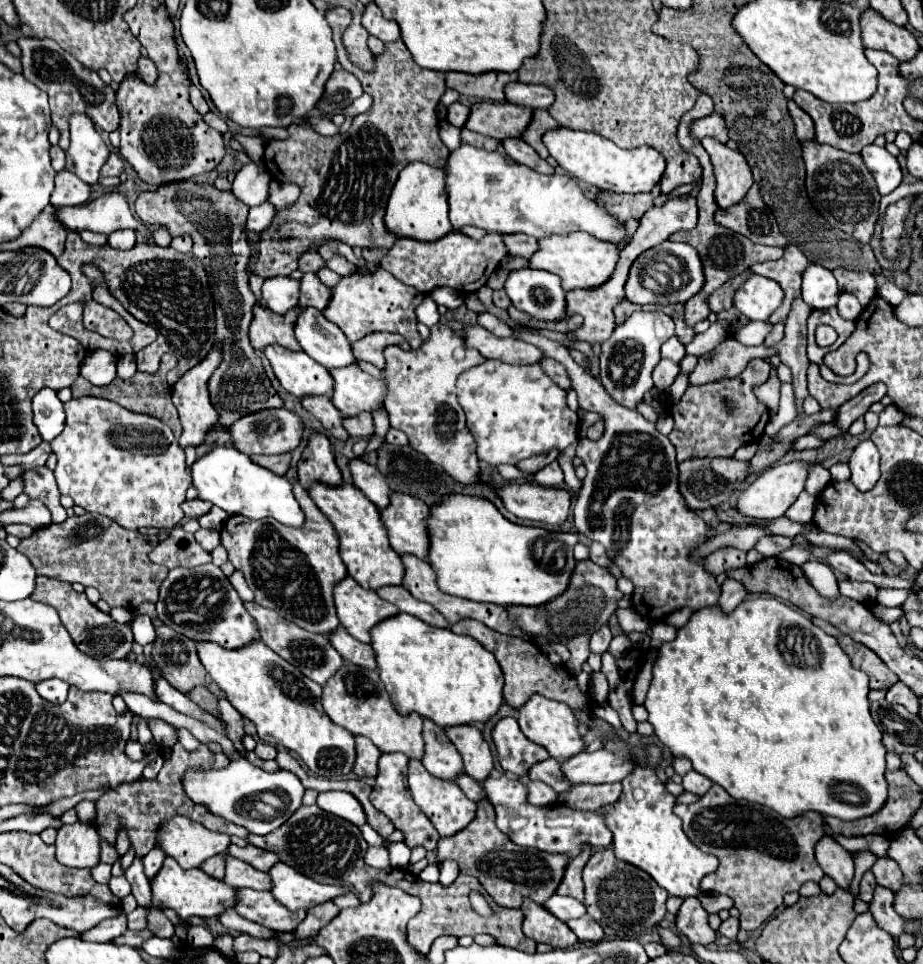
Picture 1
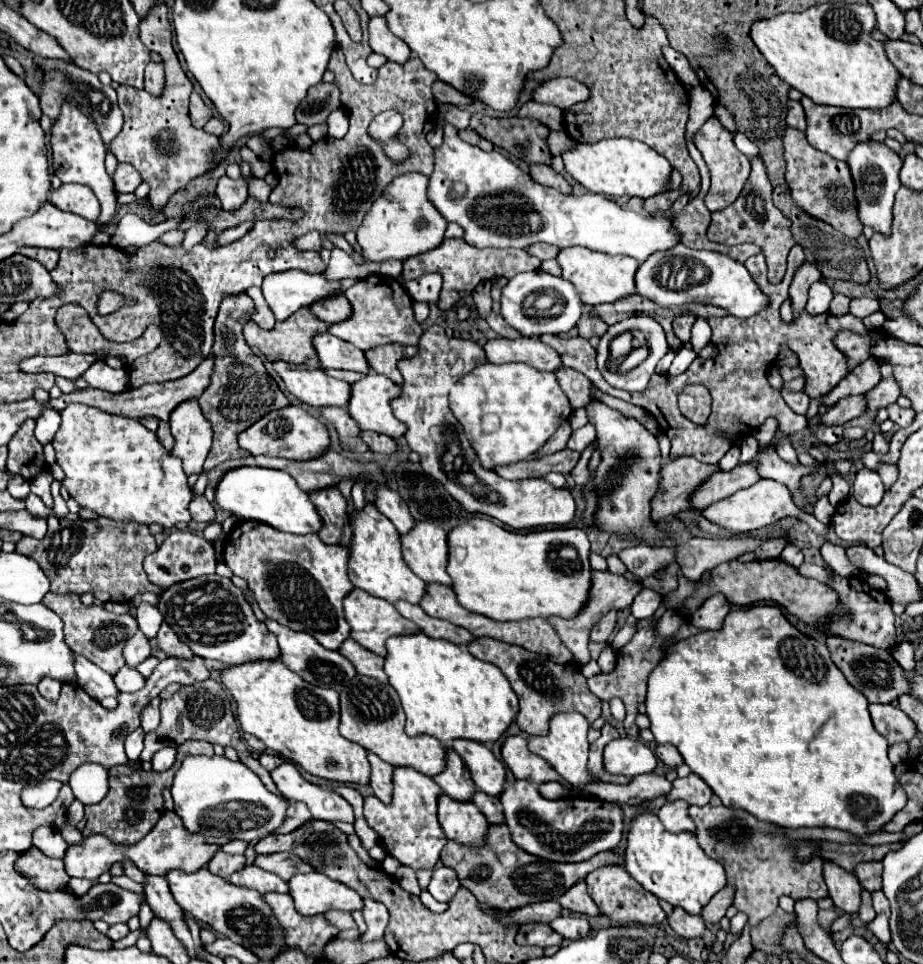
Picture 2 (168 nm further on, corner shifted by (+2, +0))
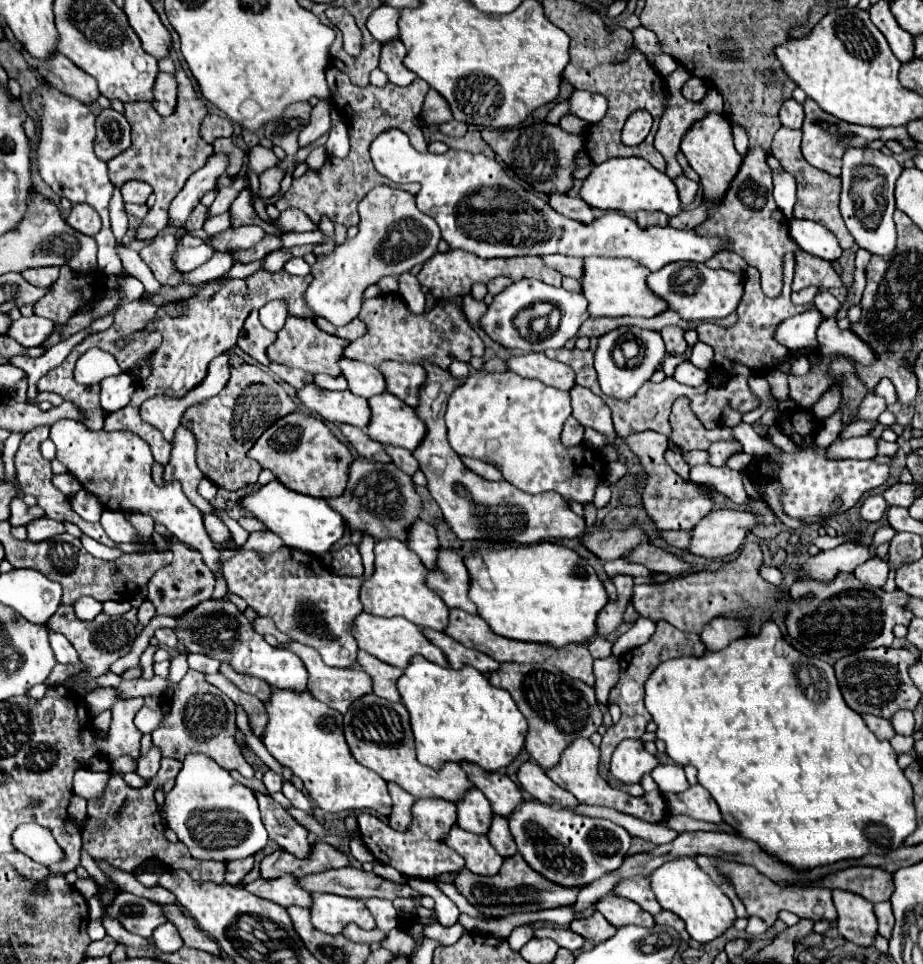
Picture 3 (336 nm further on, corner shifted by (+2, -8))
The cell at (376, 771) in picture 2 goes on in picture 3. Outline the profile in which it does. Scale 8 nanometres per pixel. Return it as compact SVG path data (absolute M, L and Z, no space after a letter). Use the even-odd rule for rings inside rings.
M389 784L389 794L393 798L393 814L389 816L389 826L395 830L407 830L411 824L411 808L413 808L413 796L399 788L397 784Z

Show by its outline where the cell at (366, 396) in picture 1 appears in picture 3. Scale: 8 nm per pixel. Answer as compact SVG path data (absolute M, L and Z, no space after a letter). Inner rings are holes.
M389 392L373 396L369 398L369 406L373 412L367 426L369 438L381 444L407 448L411 452L425 438L425 422L421 422L417 412L409 408L403 400L397 400L397 396Z

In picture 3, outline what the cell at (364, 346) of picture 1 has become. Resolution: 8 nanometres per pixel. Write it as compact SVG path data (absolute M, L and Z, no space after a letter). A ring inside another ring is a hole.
M385 362L379 366L385 376L387 390L401 398L407 406L417 408L419 404L419 388L425 384L425 368L415 364L401 364L401 362Z

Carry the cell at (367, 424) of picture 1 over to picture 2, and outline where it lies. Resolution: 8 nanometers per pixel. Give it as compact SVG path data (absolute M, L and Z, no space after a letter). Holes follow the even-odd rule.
M361 432L361 440L369 446L369 450L373 452L383 452L383 454L391 454L397 450L397 444L393 438L385 436L385 434L377 434L377 432Z

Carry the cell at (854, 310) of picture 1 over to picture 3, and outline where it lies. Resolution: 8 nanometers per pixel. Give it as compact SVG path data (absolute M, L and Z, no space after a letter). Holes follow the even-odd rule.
M817 292L813 304L821 310L821 314L823 314L825 318L833 318L833 316L839 312L839 308L841 308L839 300L837 300L831 292Z

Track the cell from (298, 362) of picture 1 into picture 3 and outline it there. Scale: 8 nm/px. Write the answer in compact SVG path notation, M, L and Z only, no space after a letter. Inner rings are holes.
M307 384L299 390L299 398L311 412L329 422L351 424L357 428L365 428L369 424L369 402L349 390L331 392L321 390L315 384Z

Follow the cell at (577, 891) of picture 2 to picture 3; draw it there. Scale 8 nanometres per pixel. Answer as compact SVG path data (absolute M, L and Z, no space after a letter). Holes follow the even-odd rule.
M595 912L591 918L585 918L585 920L573 920L569 928L573 932L577 932L579 936L585 936L585 940L589 940L593 946L605 942L607 938L613 938L615 932L617 932L617 928L611 926L601 916L601 912Z

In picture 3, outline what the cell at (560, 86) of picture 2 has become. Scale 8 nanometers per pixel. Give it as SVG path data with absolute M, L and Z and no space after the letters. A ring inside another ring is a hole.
M575 90L569 98L571 102L571 114L595 124L601 122L603 116L607 114L607 100L601 94L591 94L591 92L583 92L583 90Z

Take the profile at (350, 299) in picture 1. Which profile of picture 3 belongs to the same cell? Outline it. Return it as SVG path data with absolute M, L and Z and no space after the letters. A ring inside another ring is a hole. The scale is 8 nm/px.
M385 294L379 298L369 298L363 302L359 320L369 326L369 332L345 348L345 358L359 360L371 366L379 366L385 360L407 362L407 364L439 364L439 368L449 368L451 360L471 362L473 356L483 356L483 342L471 324L465 320L461 306L455 300L437 302L435 308L415 316L407 304L397 294Z

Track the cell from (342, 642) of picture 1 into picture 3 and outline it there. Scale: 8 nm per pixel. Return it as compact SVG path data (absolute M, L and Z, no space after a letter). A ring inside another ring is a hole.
M361 650L357 656L357 664L373 678L373 692L379 698L385 698L389 702L401 702L401 694L397 692L397 680L403 674L401 668L393 668Z

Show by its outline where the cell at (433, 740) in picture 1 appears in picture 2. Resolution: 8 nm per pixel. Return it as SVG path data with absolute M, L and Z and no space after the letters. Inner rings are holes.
M443 746L449 752L449 760L445 760L445 772L433 776L433 780L443 788L443 792L455 800L471 800L473 792L477 790L465 762L453 752L451 748Z

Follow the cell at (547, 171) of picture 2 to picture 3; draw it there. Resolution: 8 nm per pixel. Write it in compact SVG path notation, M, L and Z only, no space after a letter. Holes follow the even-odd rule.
M553 194L553 196L549 196L549 204L555 212L559 212L559 214L571 218L571 220L577 220L581 224L591 224L595 220L591 206L587 206L581 198Z

